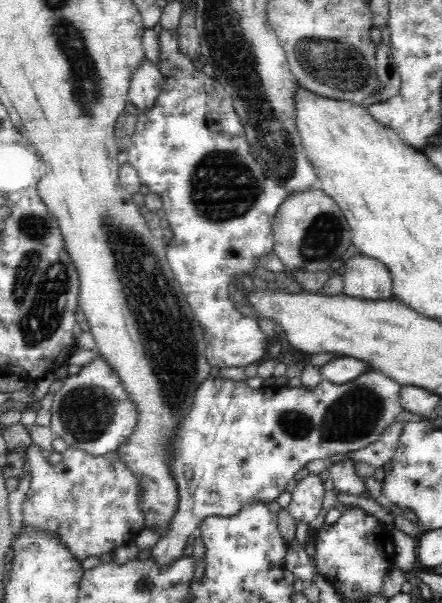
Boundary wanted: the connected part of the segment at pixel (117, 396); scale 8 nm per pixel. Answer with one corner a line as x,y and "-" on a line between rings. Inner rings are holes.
101,354
93,362
84,365
79,373
74,376
68,376
65,379
61,390
54,394
50,412
52,416
50,428
53,437
61,437
69,448
82,449
87,454
98,456
115,453
119,445
123,444
127,437
131,436
138,424
137,404
126,393
121,378

